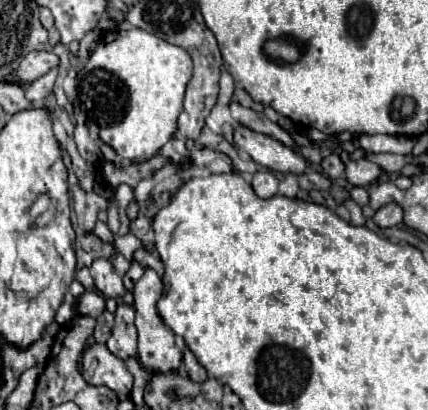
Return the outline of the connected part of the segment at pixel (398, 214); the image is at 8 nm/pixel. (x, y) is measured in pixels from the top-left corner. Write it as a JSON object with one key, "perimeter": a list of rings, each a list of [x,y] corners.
{"perimeter":[[[394,202],[382,206],[376,214],[374,214],[374,222],[380,226],[380,228],[390,228],[390,226],[396,226],[396,224],[402,224],[402,208]]]}

